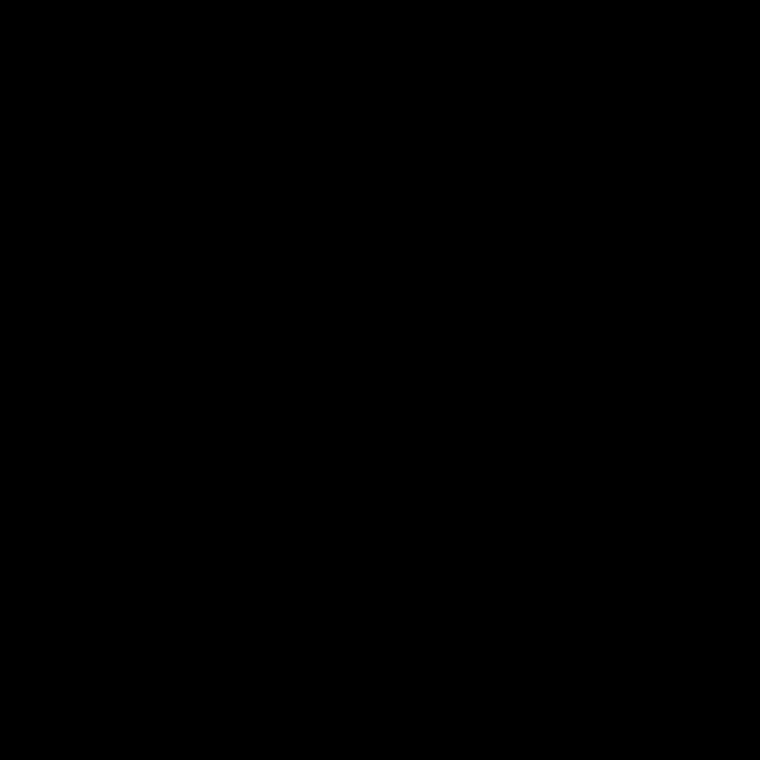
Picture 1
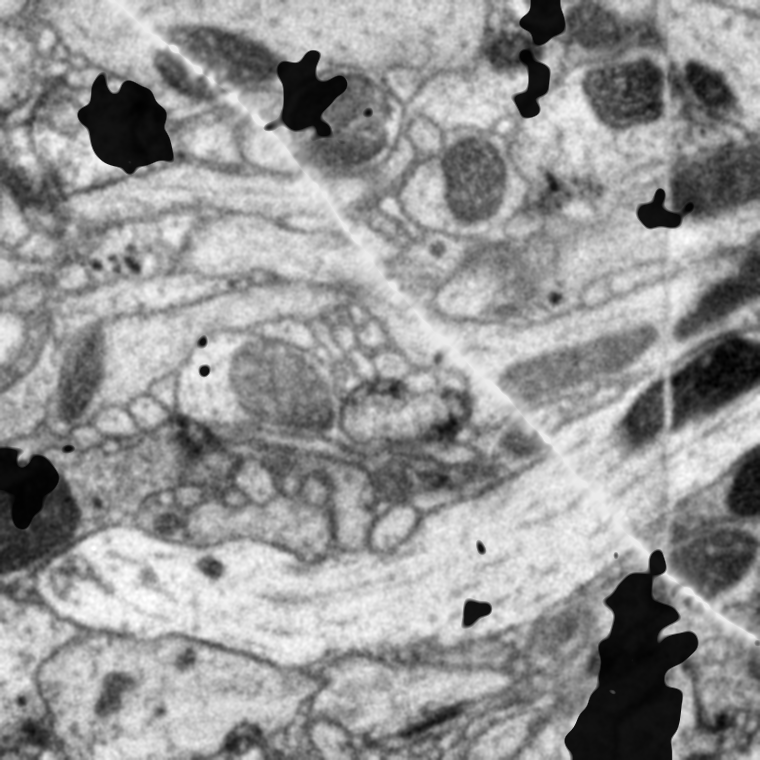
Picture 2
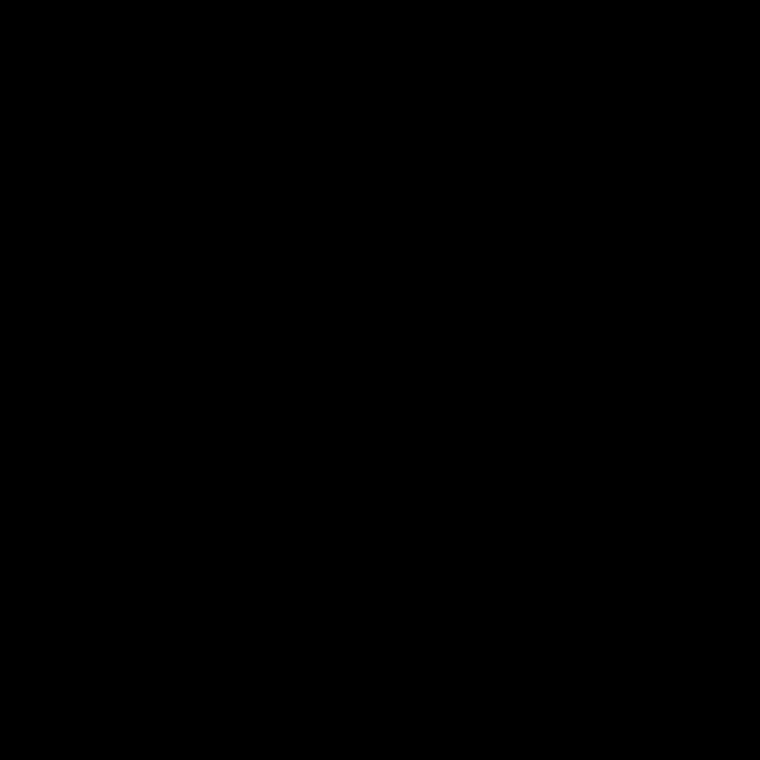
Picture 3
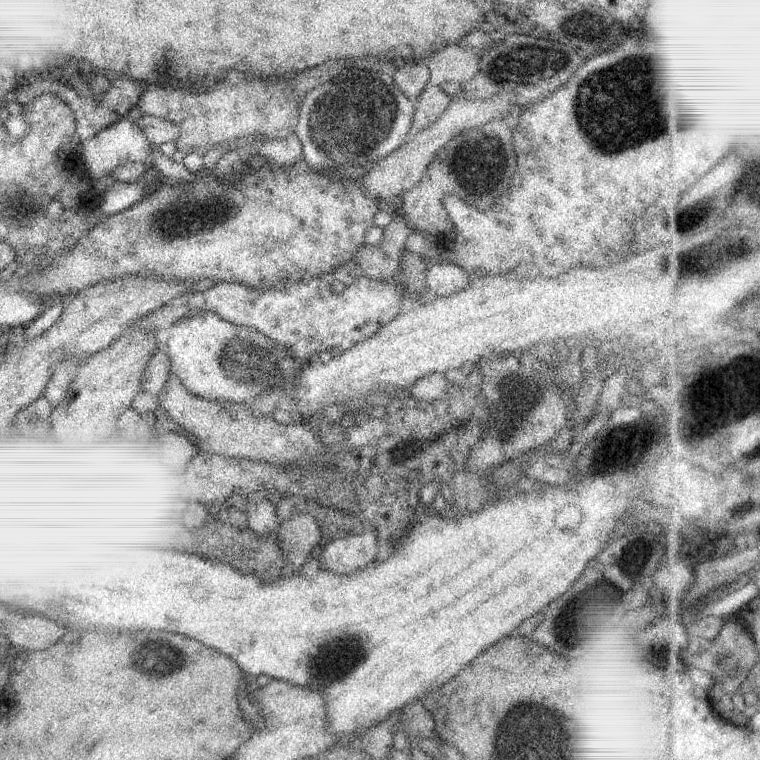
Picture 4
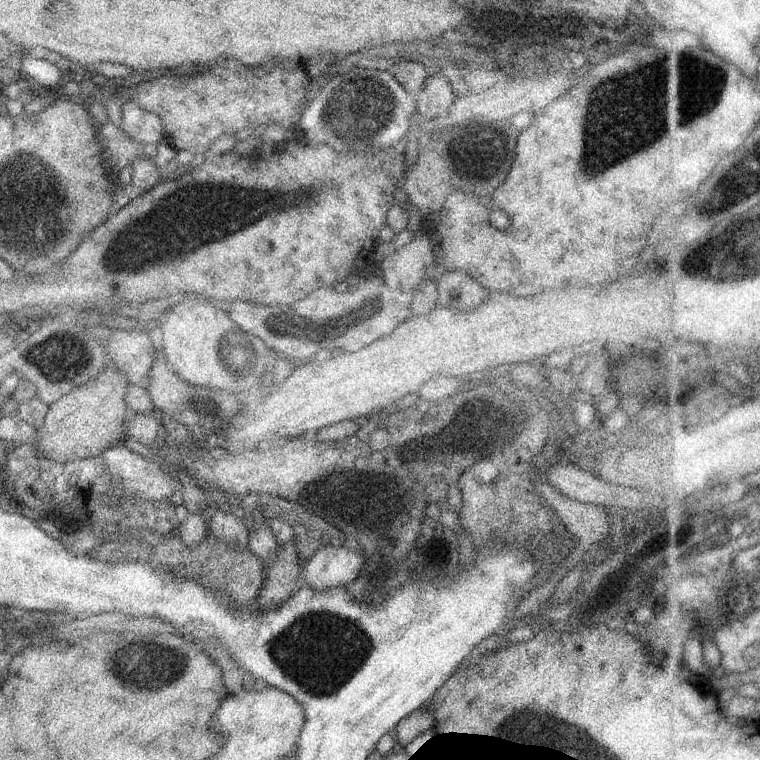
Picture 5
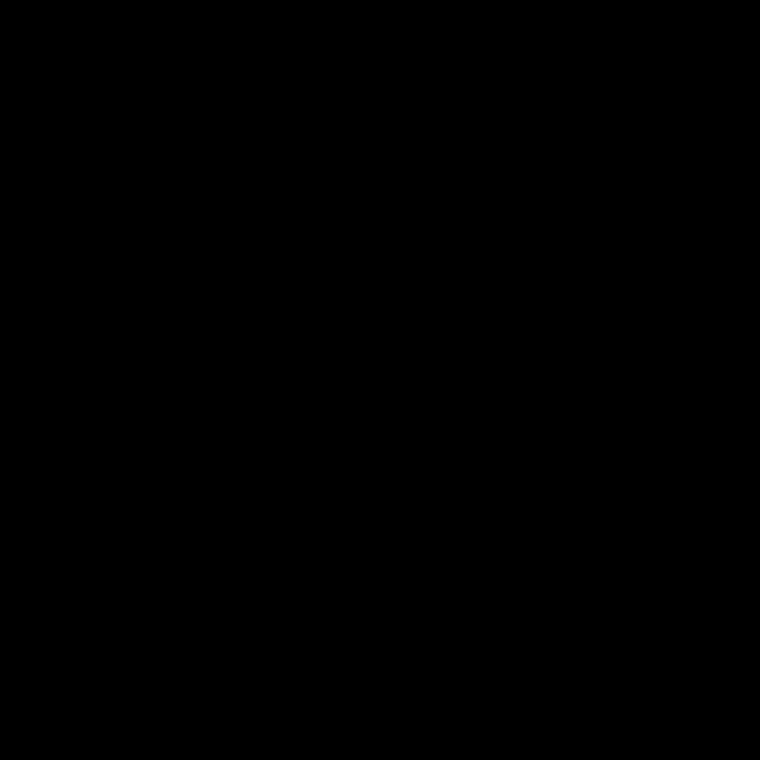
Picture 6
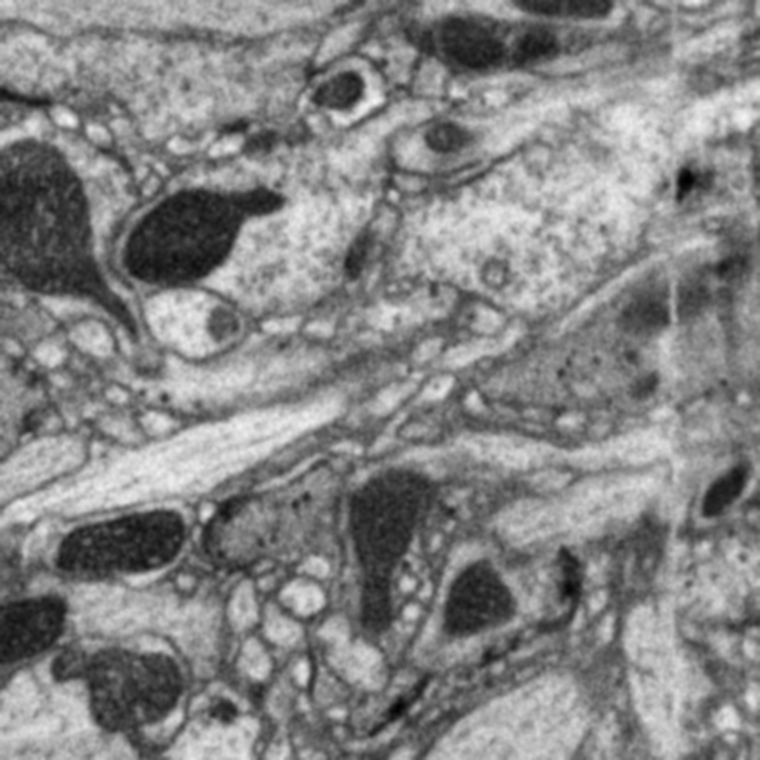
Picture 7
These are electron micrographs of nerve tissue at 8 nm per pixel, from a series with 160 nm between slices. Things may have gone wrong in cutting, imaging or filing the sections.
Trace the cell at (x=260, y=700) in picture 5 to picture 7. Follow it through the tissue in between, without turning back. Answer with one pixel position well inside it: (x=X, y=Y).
(x=213, y=753)

